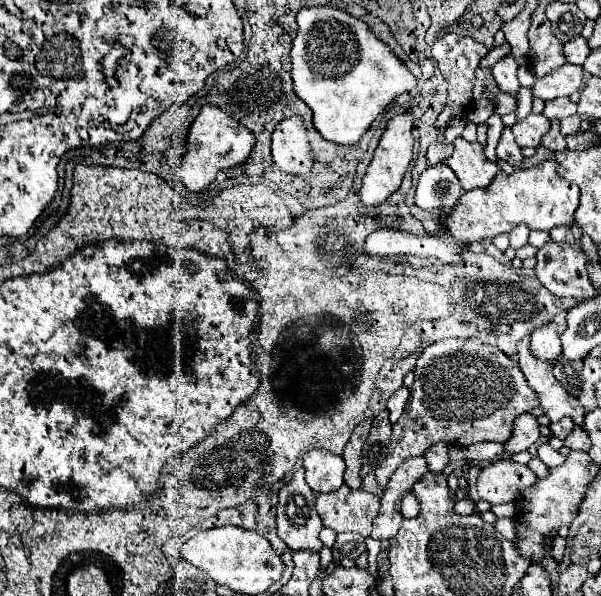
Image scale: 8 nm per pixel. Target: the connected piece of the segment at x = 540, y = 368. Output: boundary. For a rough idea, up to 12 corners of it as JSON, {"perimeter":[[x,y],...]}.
{"perimeter":[[531,337],[517,345],[519,367],[551,421],[569,415],[583,425],[581,403],[537,359]]}

